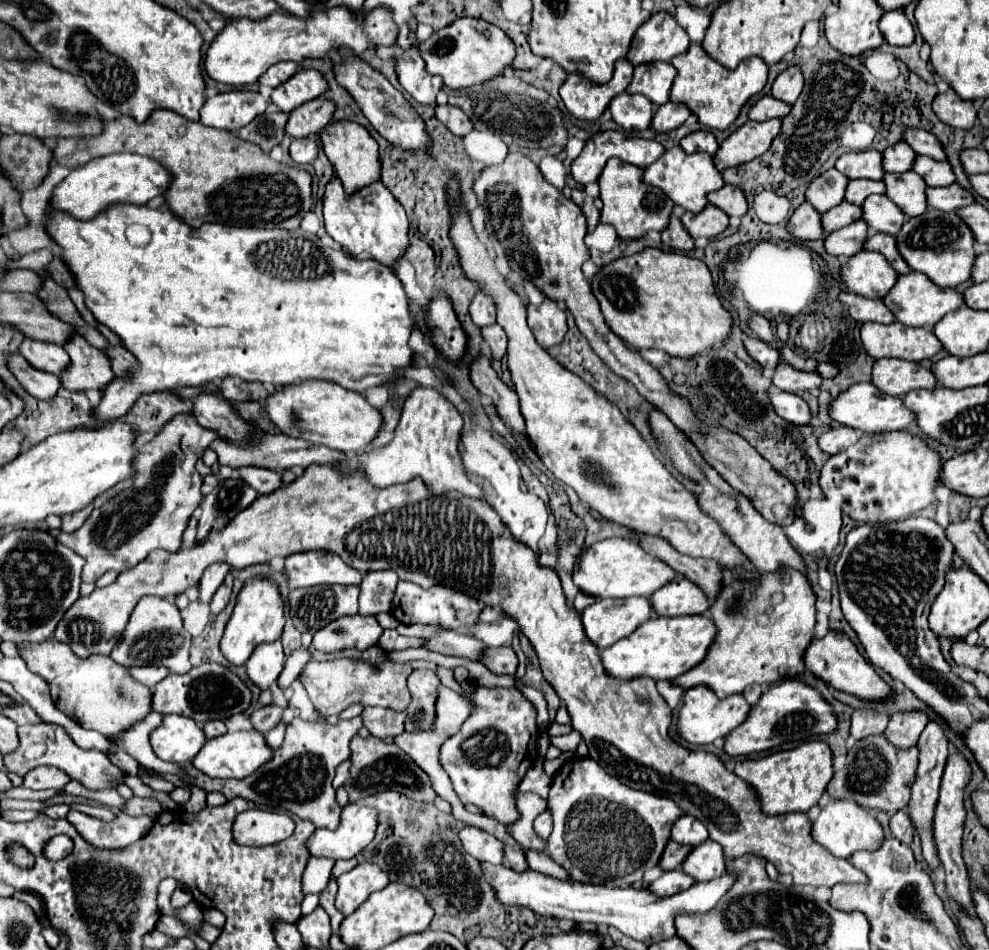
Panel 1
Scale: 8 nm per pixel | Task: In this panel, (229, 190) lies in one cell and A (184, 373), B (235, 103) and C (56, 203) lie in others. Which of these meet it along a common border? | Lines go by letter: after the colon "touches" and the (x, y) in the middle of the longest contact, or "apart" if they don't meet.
A: touches (229, 225)
B: touches (216, 127)
C: touches (134, 153)

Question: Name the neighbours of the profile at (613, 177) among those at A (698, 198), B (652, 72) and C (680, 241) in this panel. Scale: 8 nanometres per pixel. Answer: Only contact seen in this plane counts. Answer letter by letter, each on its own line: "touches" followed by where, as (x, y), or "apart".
A: touches (656, 187)
B: apart
C: touches (668, 223)

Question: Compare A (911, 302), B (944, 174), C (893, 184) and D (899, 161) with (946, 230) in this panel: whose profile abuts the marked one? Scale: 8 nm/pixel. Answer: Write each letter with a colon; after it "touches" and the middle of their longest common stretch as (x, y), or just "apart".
A: touches (931, 280)
B: apart
C: touches (921, 214)
D: apart

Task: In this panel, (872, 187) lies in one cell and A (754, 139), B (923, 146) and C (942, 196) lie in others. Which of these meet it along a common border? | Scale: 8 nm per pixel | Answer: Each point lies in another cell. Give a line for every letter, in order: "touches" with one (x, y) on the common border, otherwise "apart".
A: apart
B: apart
C: apart

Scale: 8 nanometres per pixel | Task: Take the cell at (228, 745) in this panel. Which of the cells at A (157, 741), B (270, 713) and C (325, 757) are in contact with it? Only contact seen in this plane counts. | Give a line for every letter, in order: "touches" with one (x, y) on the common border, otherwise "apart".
A: touches (200, 751)
B: touches (258, 731)
C: touches (228, 778)

